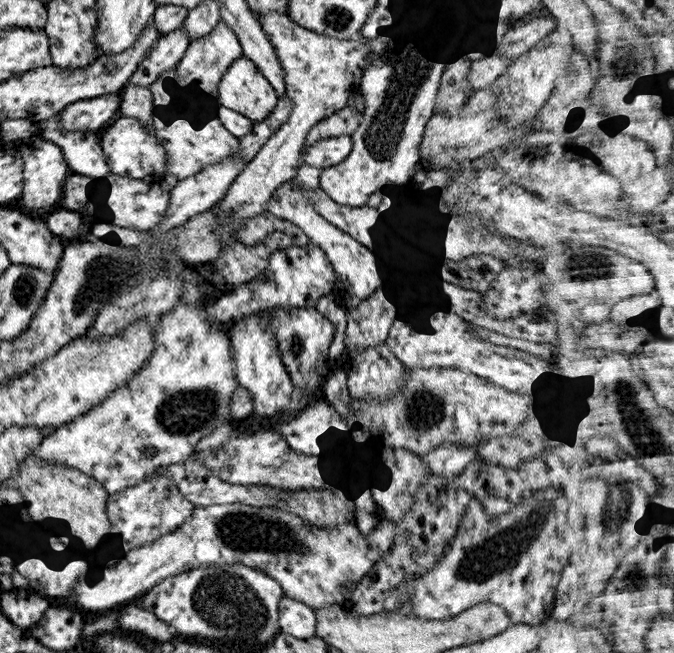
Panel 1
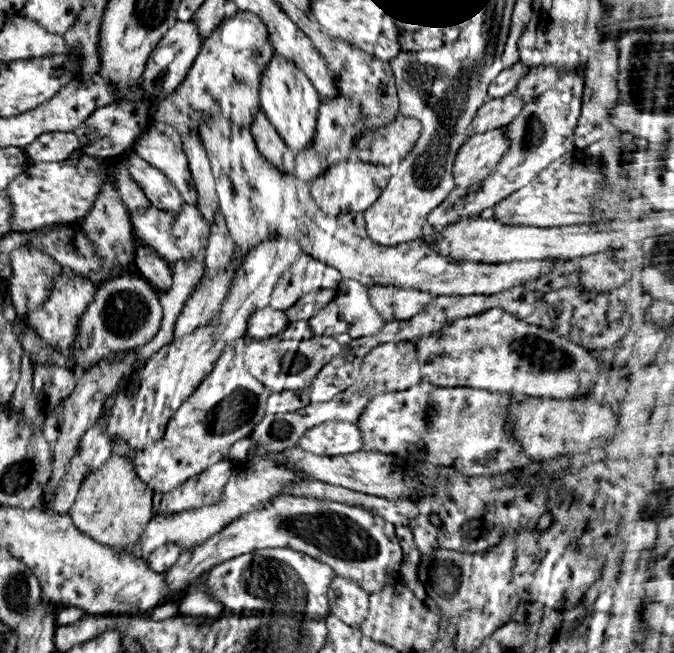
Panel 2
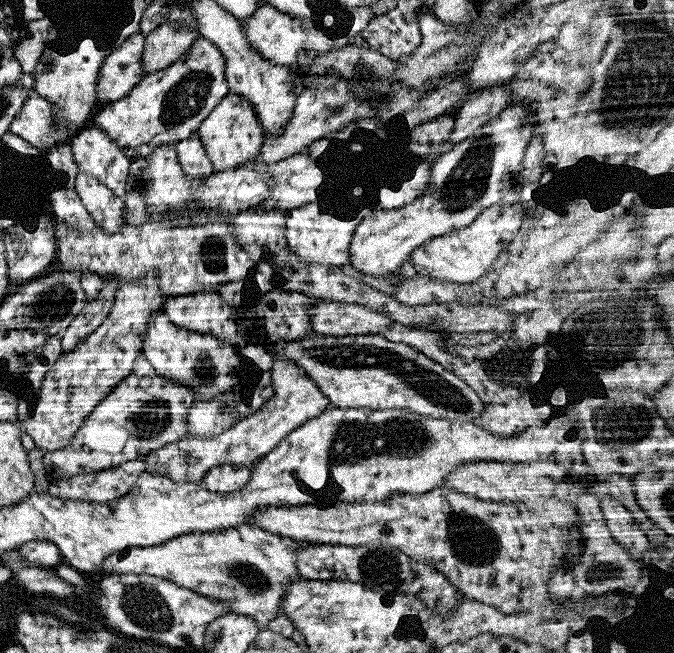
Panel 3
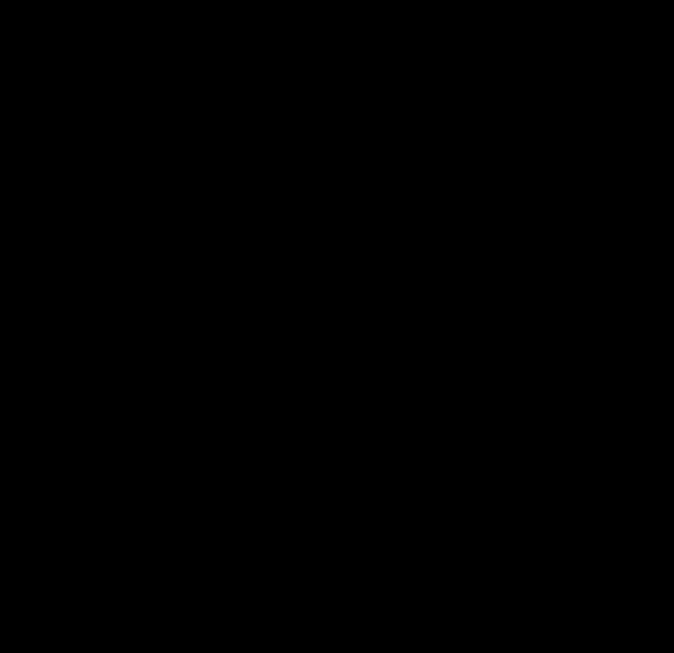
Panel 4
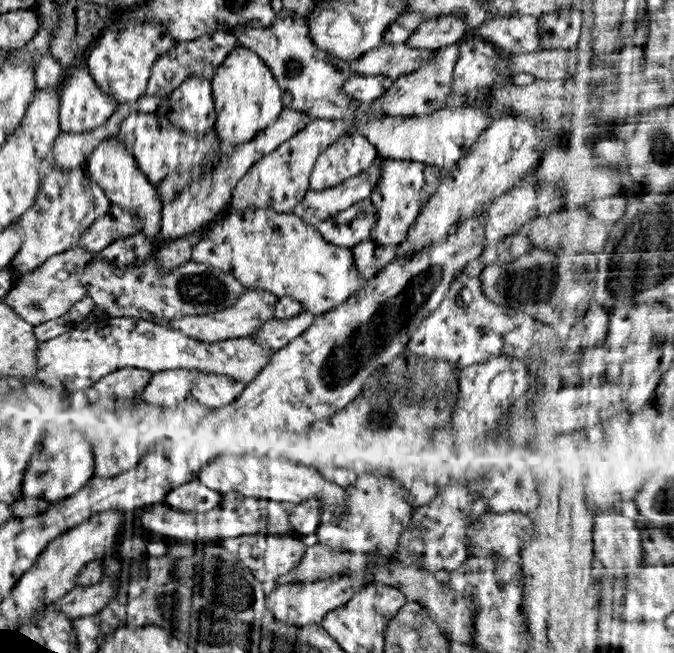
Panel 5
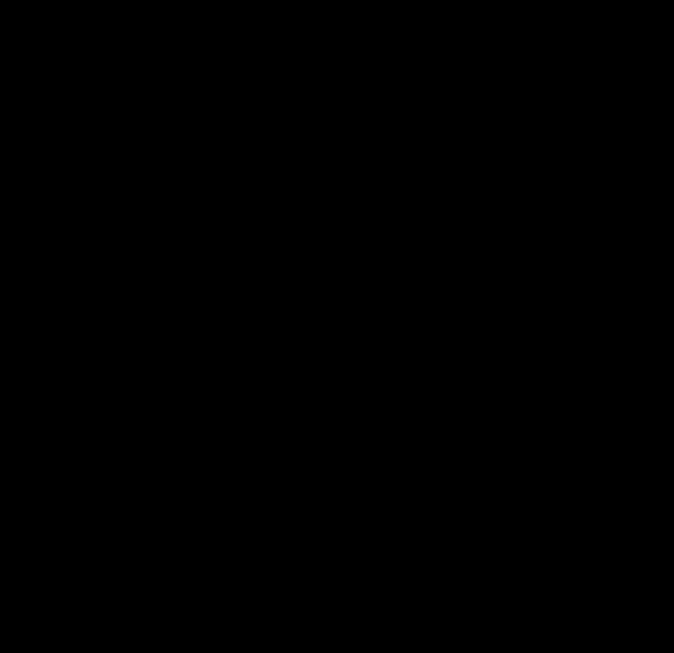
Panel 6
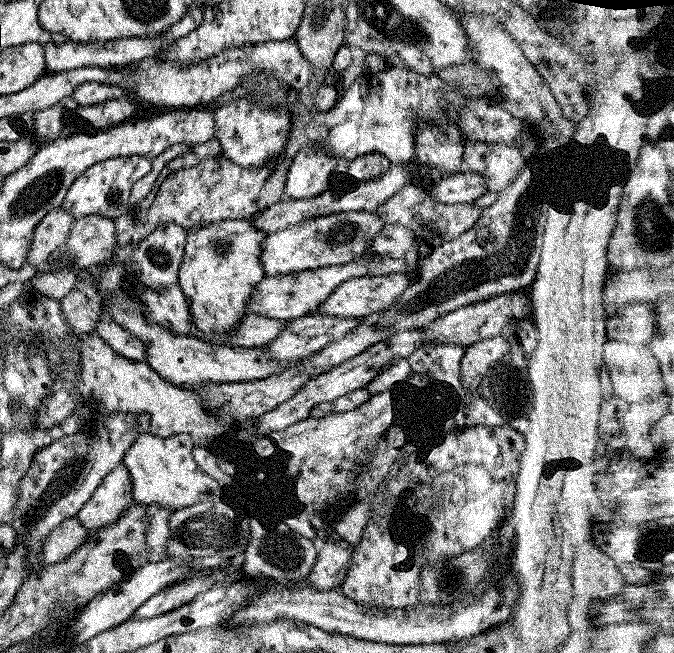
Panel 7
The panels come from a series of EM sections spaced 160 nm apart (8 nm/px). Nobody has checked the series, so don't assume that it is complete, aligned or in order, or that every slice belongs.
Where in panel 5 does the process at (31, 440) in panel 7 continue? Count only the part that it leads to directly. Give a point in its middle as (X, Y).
(69, 321)

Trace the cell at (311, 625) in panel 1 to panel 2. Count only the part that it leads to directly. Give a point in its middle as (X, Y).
(347, 601)

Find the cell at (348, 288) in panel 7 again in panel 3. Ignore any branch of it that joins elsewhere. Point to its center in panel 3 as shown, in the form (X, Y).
(317, 233)

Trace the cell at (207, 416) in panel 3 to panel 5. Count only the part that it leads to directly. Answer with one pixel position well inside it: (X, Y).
(275, 334)

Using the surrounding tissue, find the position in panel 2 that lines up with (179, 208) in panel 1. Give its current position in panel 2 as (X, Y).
(239, 254)

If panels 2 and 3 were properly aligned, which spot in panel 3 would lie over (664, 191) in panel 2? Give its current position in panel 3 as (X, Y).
(595, 259)

